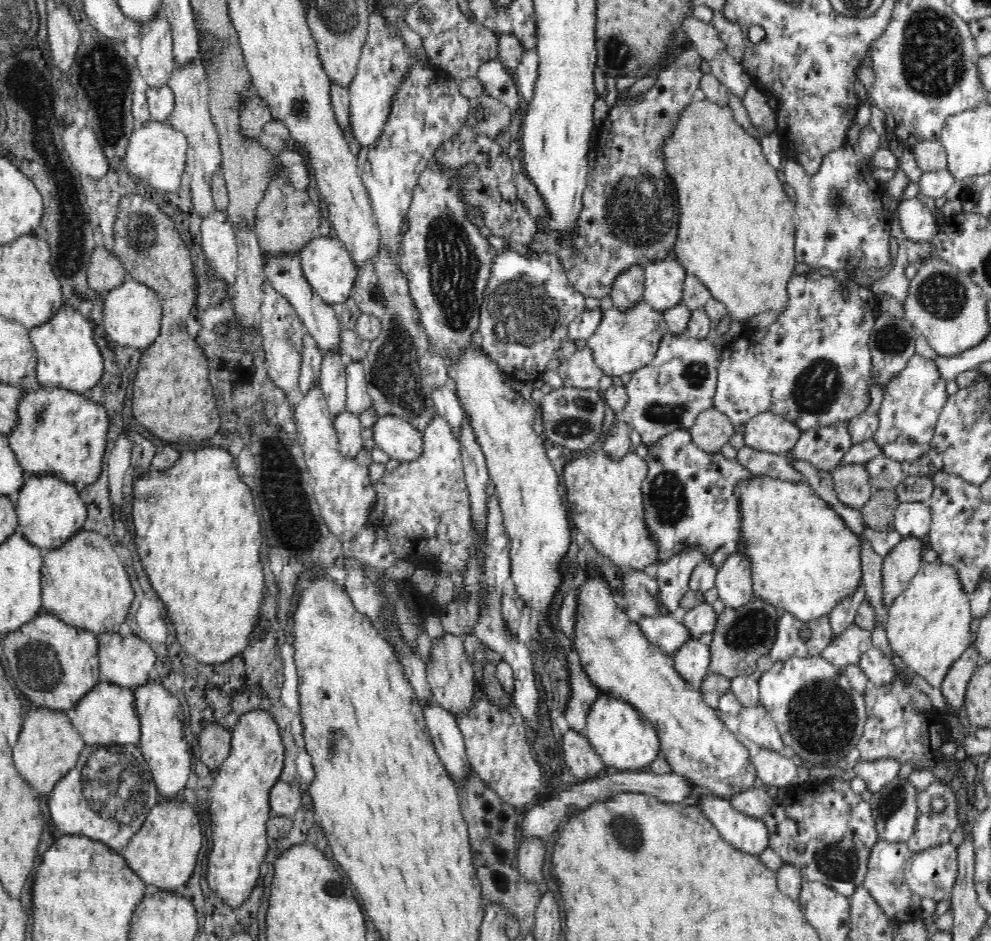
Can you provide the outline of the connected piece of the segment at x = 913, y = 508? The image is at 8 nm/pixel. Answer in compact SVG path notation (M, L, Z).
M897 503L893 513L895 531L904 536L921 539L930 533L932 512L927 503Z

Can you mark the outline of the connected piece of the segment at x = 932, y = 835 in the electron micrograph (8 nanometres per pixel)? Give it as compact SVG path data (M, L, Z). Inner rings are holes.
M936 781L918 794L917 823L906 842L912 853L950 842L951 832L960 826L957 794L960 792L952 791L950 787ZM936 796L946 802L942 812L932 810L932 798Z

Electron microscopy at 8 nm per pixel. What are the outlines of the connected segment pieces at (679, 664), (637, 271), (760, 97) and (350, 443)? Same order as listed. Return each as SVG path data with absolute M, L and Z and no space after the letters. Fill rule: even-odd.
M690 638L672 657L674 668L682 678L699 688L703 678L708 674L707 666L711 657L709 646Z
M632 265L615 278L610 295L613 304L619 309L630 308L643 297L644 270L645 267L642 265Z
M753 84L744 95L743 104L756 128L759 130L776 131L777 111L770 107L769 97L769 94Z
M345 408L344 412L333 419L333 427L337 432L339 454L344 458L355 459L364 444L358 414L352 414Z

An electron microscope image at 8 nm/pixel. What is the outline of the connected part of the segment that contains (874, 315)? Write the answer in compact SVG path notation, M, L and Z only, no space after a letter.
M814 272L814 273L802 273L799 276L792 276L791 280L787 284L787 305L783 311L777 316L776 324L772 324L770 328L762 330L758 334L758 340L756 340L756 332L752 332L750 328L744 332L742 338L732 344L732 348L726 350L723 349L724 354L721 354L720 364L717 372L717 388L714 395L714 407L720 412L728 415L732 424L745 424L753 416L760 414L761 412L773 412L774 414L783 416L786 420L789 420L792 424L795 424L799 429L803 431L808 429L817 429L820 427L832 427L838 423L848 423L854 416L860 415L862 412L870 406L870 374L873 371L873 360L870 355L870 347L868 343L870 335L872 334L874 323L881 314L880 311L880 299L879 295L875 295L871 292L870 288L858 286L852 280L836 280L832 274L827 272Z

